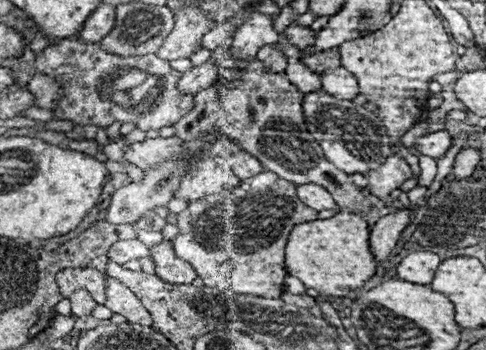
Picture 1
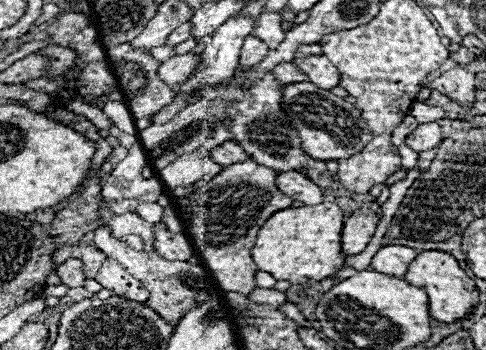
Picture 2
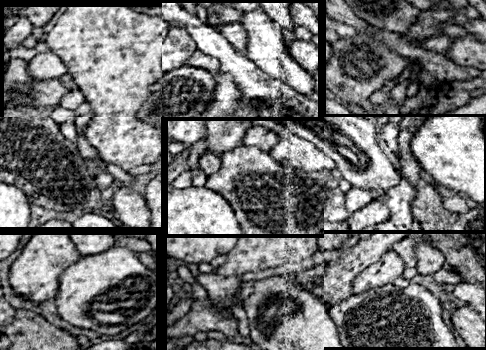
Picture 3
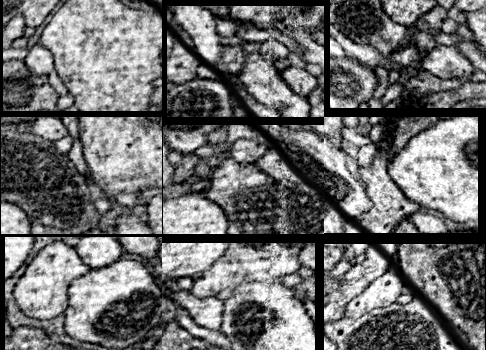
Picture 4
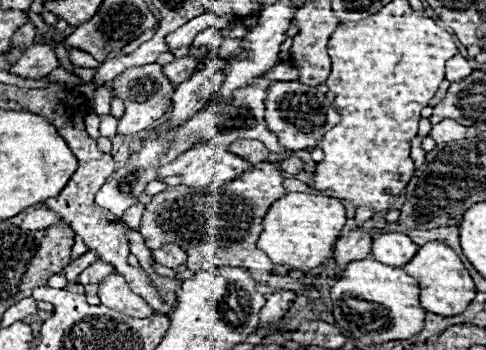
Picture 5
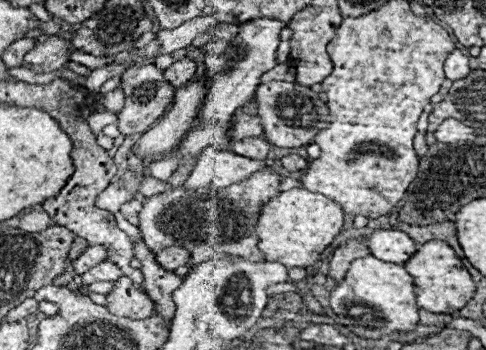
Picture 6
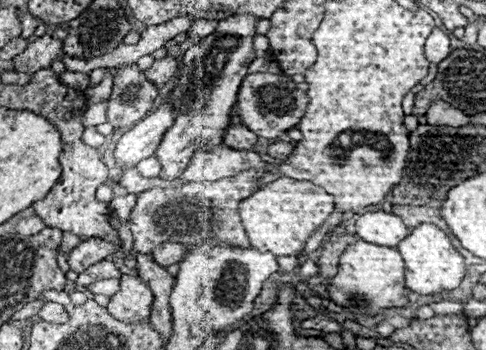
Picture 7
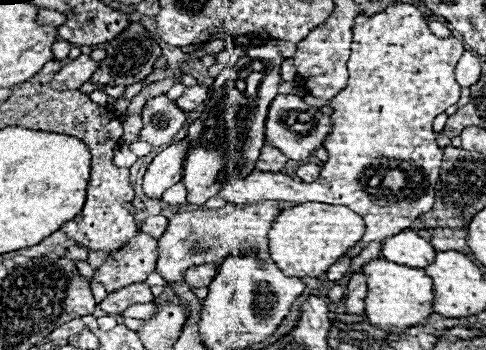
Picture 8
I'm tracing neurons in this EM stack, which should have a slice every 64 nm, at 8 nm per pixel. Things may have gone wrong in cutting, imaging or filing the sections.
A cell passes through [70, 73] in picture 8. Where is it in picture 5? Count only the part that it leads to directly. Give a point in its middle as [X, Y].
[38, 61]

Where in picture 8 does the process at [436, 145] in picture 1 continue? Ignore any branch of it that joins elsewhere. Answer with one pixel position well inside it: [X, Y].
[473, 138]

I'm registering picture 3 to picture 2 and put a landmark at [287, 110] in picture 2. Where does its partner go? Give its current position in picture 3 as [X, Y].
[201, 95]

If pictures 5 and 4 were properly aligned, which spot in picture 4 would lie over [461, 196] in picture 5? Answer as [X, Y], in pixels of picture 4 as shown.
[30, 191]

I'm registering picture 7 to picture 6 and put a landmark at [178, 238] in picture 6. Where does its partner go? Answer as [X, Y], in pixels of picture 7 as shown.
[171, 234]

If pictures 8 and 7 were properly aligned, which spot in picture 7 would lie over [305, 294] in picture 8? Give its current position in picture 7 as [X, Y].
[275, 270]

